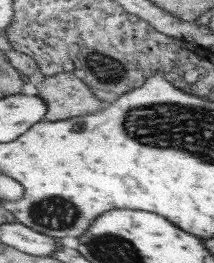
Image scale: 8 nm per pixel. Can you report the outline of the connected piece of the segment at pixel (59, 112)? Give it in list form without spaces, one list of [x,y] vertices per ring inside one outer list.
[[[76,73],[44,77],[41,84],[37,91],[49,106],[46,120],[67,120],[101,110],[101,100]]]

